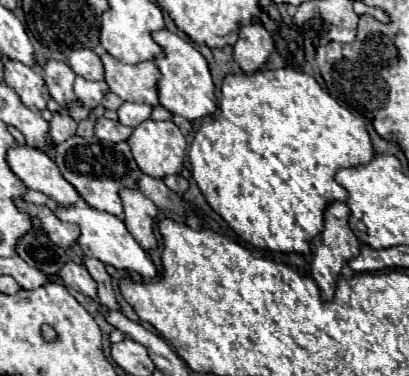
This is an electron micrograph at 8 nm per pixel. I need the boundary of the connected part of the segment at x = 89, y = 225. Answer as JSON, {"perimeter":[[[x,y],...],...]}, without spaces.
{"perimeter":[[[79,201],[75,207],[55,207],[55,213],[59,215],[59,219],[69,221],[69,223],[77,223],[81,227],[81,237],[77,243],[81,245],[81,249],[87,257],[99,259],[105,265],[113,265],[119,271],[135,271],[143,279],[153,279],[157,275],[157,267],[153,265],[151,257],[141,249],[141,245],[127,231],[125,223],[121,219],[117,219],[115,215],[95,211],[85,201]]]}

